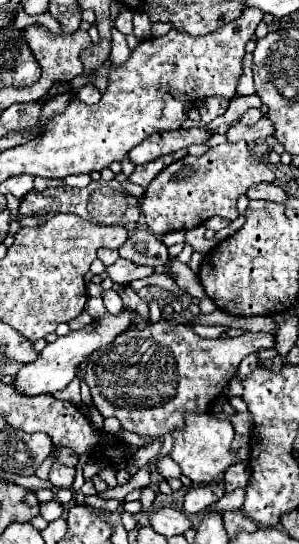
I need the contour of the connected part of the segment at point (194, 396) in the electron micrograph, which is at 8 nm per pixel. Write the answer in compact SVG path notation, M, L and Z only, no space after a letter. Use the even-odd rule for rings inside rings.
M160 318L142 332L130 328L112 348L90 356L86 384L92 390L94 406L104 418L112 414L124 430L140 434L150 444L150 438L172 432L172 428L184 428L184 412L208 412L212 400L224 392L236 374L242 358L274 346L274 334L246 332L236 338L208 340L176 320Z

